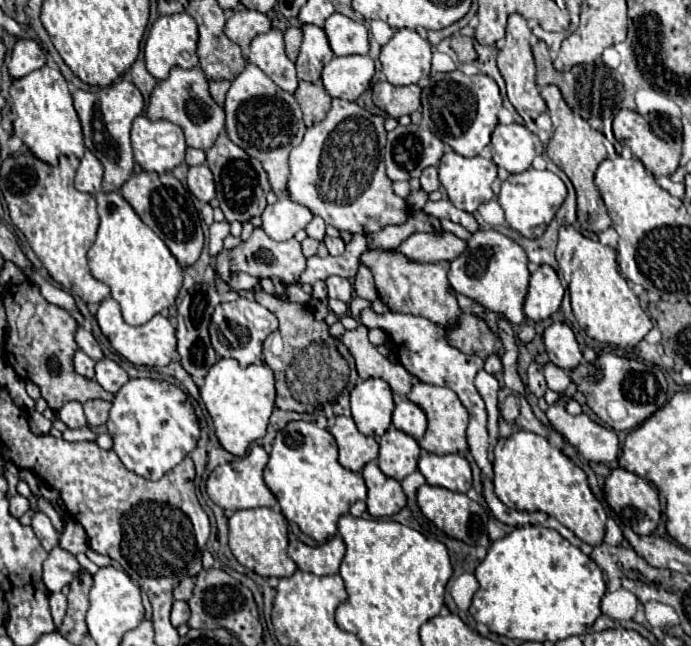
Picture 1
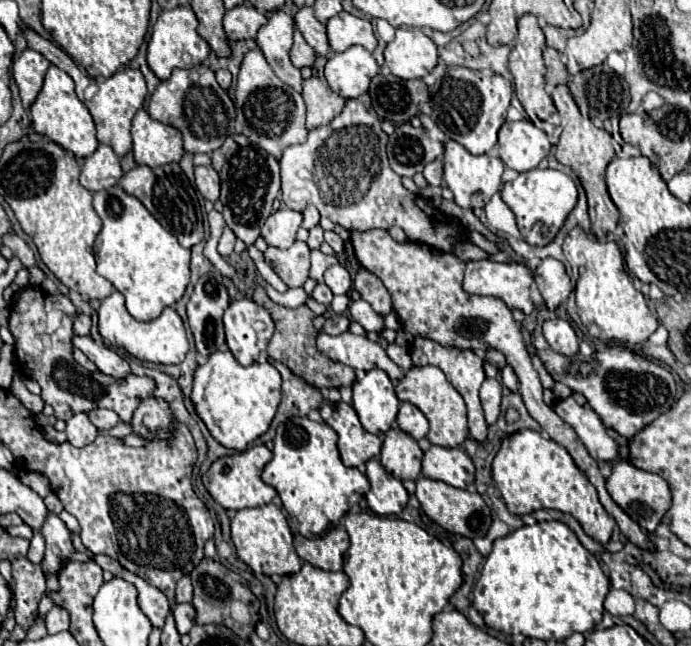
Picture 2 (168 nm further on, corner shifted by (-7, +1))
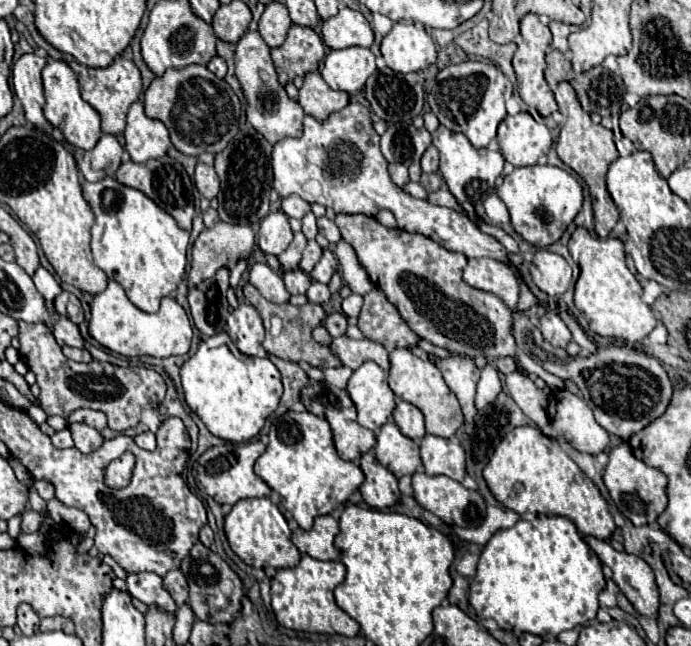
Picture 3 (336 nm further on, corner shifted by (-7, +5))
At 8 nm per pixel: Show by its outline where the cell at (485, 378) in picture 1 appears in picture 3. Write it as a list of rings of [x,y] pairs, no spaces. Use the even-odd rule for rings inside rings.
[[[486,365],[482,369],[480,381],[478,381],[478,393],[476,393],[476,407],[484,409],[486,405],[490,405],[494,401],[494,397],[498,397],[498,393],[502,391],[502,381],[500,381],[500,373],[496,367]]]

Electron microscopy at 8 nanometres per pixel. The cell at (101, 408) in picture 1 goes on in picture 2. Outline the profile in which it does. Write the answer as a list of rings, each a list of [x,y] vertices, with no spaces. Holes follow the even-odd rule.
[[[92,409],[88,417],[98,427],[98,431],[108,431],[118,423],[118,415],[110,409]]]

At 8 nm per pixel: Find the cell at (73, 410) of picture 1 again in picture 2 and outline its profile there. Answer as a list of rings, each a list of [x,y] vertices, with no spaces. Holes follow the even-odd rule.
[[[78,413],[66,421],[66,435],[74,447],[86,447],[98,437],[98,429],[90,423],[86,413]]]

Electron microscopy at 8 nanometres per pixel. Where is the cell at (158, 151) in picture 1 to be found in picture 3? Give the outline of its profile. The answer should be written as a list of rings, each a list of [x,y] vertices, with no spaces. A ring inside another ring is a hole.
[[[136,101],[126,119],[126,151],[134,163],[146,163],[154,157],[164,157],[170,149],[170,135],[162,121],[150,119],[144,113],[142,101]]]

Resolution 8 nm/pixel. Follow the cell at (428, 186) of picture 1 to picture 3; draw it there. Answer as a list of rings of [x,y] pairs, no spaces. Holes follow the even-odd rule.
[[[432,145],[426,149],[426,153],[422,155],[422,171],[424,173],[434,173],[438,171],[438,149]]]

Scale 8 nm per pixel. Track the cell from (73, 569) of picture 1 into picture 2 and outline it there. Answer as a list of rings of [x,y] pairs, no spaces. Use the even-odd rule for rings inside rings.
[[[48,513],[40,533],[46,539],[46,553],[44,553],[44,571],[58,575],[58,569],[64,559],[68,561],[88,561],[88,553],[78,553],[72,547],[72,537],[64,521],[56,513]]]

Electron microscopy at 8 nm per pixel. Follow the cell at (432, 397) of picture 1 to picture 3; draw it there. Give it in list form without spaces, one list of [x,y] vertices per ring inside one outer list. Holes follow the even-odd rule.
[[[394,349],[390,353],[390,373],[388,373],[388,385],[396,393],[396,397],[410,401],[416,405],[426,419],[426,431],[436,437],[450,439],[458,431],[458,427],[464,423],[464,415],[460,411],[460,403],[456,395],[448,389],[442,373],[432,365],[430,361],[422,361],[420,357],[412,355],[408,349]]]

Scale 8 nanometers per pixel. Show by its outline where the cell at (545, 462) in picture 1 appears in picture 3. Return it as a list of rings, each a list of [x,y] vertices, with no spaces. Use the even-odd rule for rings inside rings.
[[[538,427],[512,429],[500,441],[488,465],[484,467],[484,479],[492,495],[504,507],[520,515],[526,511],[533,514],[564,515],[576,523],[582,535],[592,535],[598,539],[608,539],[616,529],[598,487],[564,453],[560,443],[546,437]]]

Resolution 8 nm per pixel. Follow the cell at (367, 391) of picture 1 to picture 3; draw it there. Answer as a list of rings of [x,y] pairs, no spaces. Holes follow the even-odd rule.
[[[366,361],[352,373],[348,395],[358,409],[358,423],[372,431],[378,431],[396,407],[396,395],[386,385],[386,371],[374,361]]]

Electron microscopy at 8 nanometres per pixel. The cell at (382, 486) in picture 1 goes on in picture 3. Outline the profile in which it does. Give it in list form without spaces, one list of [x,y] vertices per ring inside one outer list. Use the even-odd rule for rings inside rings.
[[[368,451],[360,459],[360,469],[366,475],[366,481],[360,487],[364,501],[374,509],[388,509],[400,499],[398,479],[376,461],[374,453]]]

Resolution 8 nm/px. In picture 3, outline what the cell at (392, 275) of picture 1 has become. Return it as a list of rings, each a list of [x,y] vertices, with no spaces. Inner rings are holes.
[[[340,213],[336,215],[336,225],[342,239],[354,247],[372,283],[386,293],[388,301],[418,337],[468,357],[484,355],[490,359],[490,355],[510,355],[518,371],[528,377],[528,371],[516,359],[514,337],[510,337],[510,307],[500,297],[474,289],[462,281],[462,269],[468,261],[464,253],[448,251],[430,237],[418,233],[386,229],[368,215]]]

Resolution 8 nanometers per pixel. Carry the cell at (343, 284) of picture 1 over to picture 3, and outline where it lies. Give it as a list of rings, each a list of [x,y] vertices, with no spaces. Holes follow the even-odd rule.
[[[326,249],[324,255],[322,255],[322,259],[320,259],[318,265],[314,267],[314,271],[310,273],[310,277],[312,277],[314,281],[320,281],[320,283],[330,283],[332,275],[334,275],[336,271],[338,271],[338,259]]]

